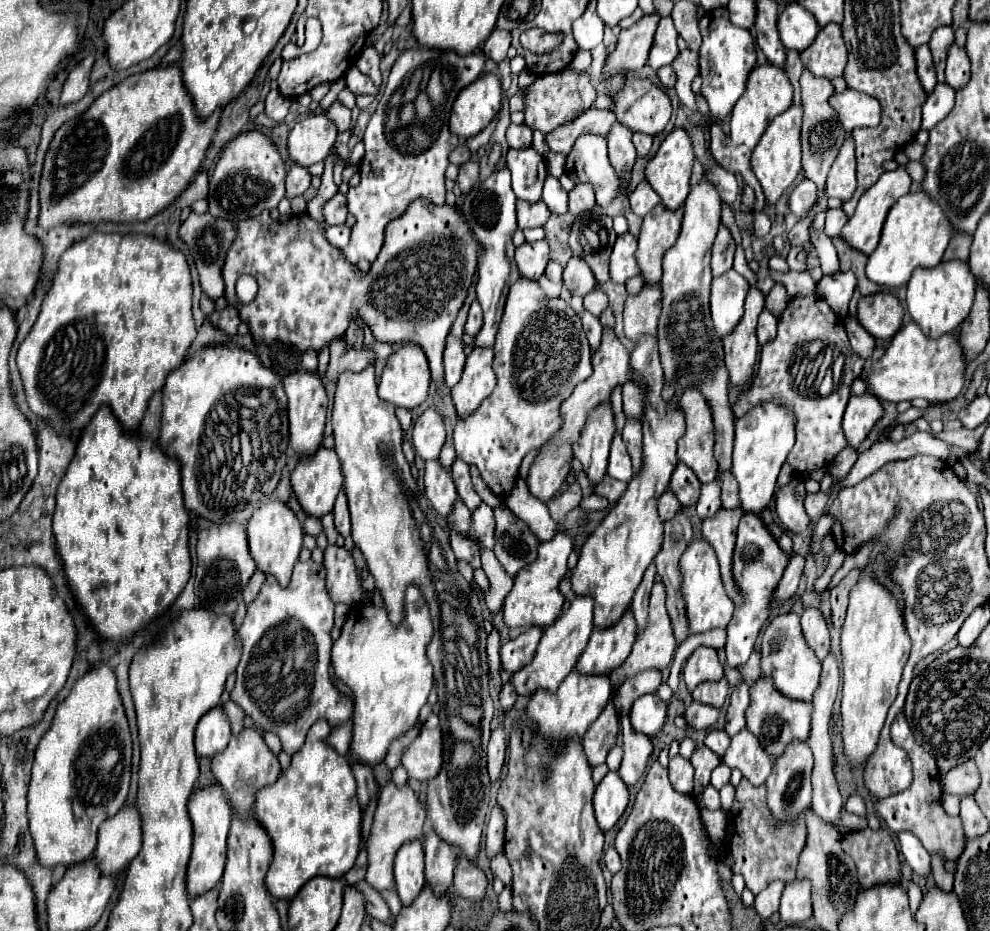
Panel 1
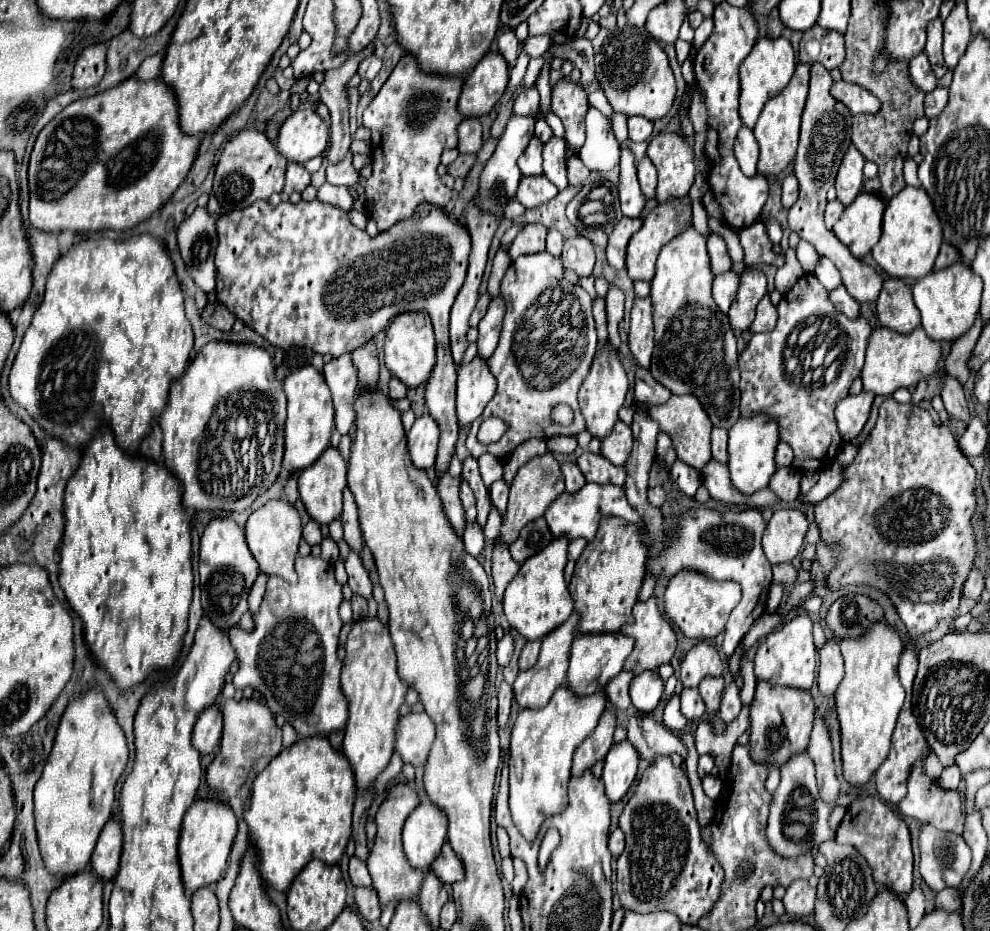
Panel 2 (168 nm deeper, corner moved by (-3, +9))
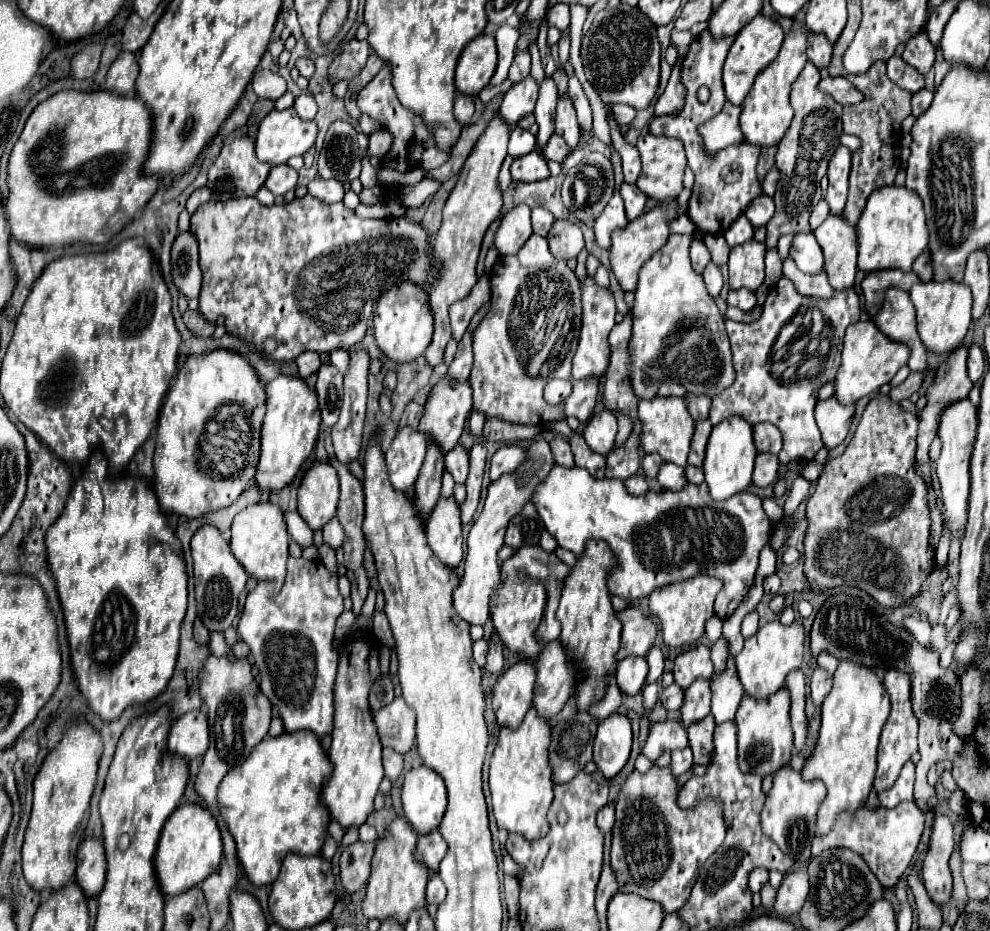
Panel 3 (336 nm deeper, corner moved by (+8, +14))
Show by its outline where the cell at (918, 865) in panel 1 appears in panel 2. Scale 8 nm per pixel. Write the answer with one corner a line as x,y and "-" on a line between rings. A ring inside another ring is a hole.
923,825
919,833
919,847
921,875
931,891
959,885
971,863
971,851
963,835
937,831
931,825

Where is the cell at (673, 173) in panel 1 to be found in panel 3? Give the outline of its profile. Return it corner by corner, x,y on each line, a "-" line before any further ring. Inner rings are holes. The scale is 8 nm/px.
640,136
636,144
640,158
642,158
642,174
636,182
636,186
652,200
666,200
666,198
678,198
682,192
682,178
684,178
684,168
686,168
686,156
684,156
684,146
676,138
666,138
666,136

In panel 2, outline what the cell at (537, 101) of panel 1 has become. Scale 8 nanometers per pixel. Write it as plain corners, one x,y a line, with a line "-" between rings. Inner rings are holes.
563,79
553,87
551,107
565,125
567,147
577,153
585,143
585,113
589,109
585,91
569,79

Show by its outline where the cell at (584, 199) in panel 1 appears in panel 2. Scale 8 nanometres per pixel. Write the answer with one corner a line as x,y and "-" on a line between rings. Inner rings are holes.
577,155
567,159
567,177
569,177
569,185
581,185
587,177
589,177
589,169
581,163
581,159
577,159

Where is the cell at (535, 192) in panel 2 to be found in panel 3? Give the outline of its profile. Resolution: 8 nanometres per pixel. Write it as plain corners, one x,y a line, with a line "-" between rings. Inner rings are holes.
534,152
526,154
526,158
516,158
512,162
512,180
514,182
540,182
540,180
546,180
550,176
548,172
548,166
546,162
542,162
542,156

